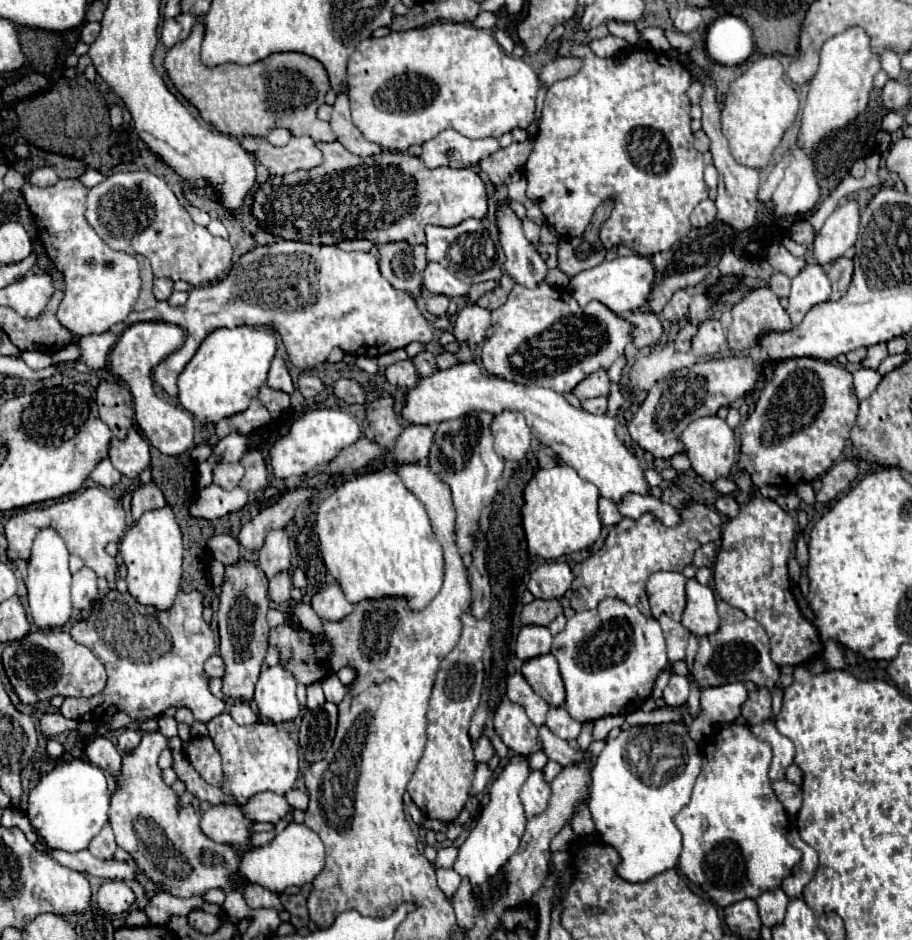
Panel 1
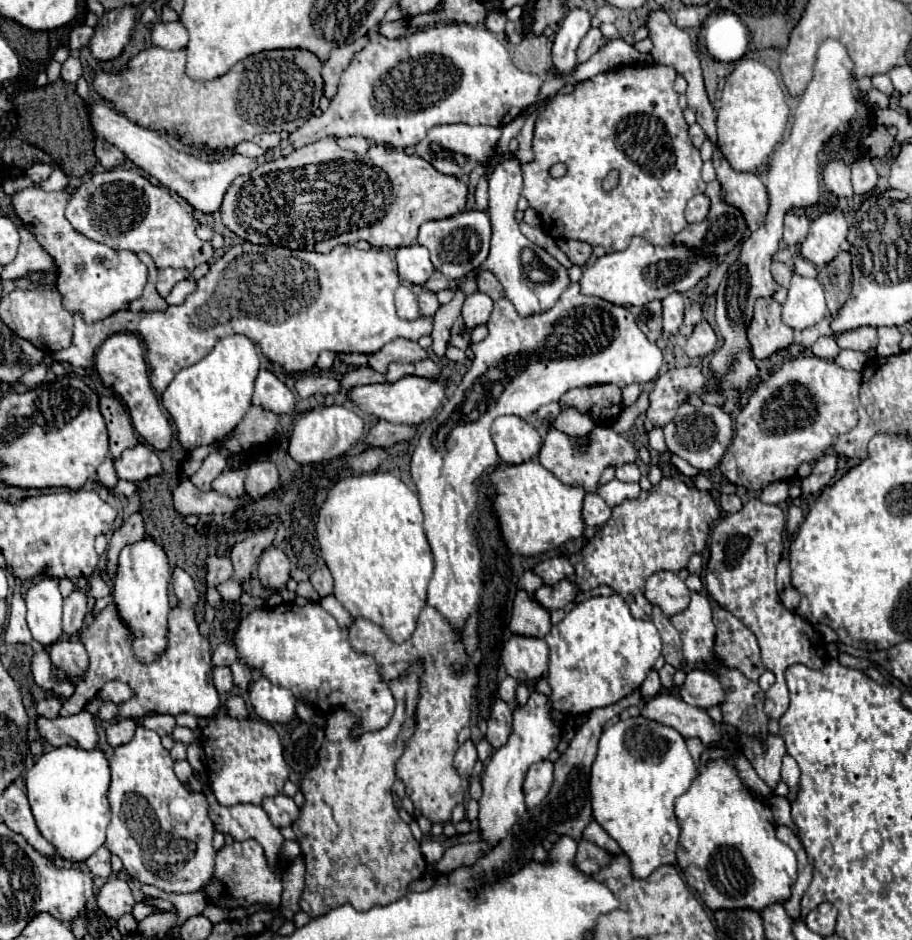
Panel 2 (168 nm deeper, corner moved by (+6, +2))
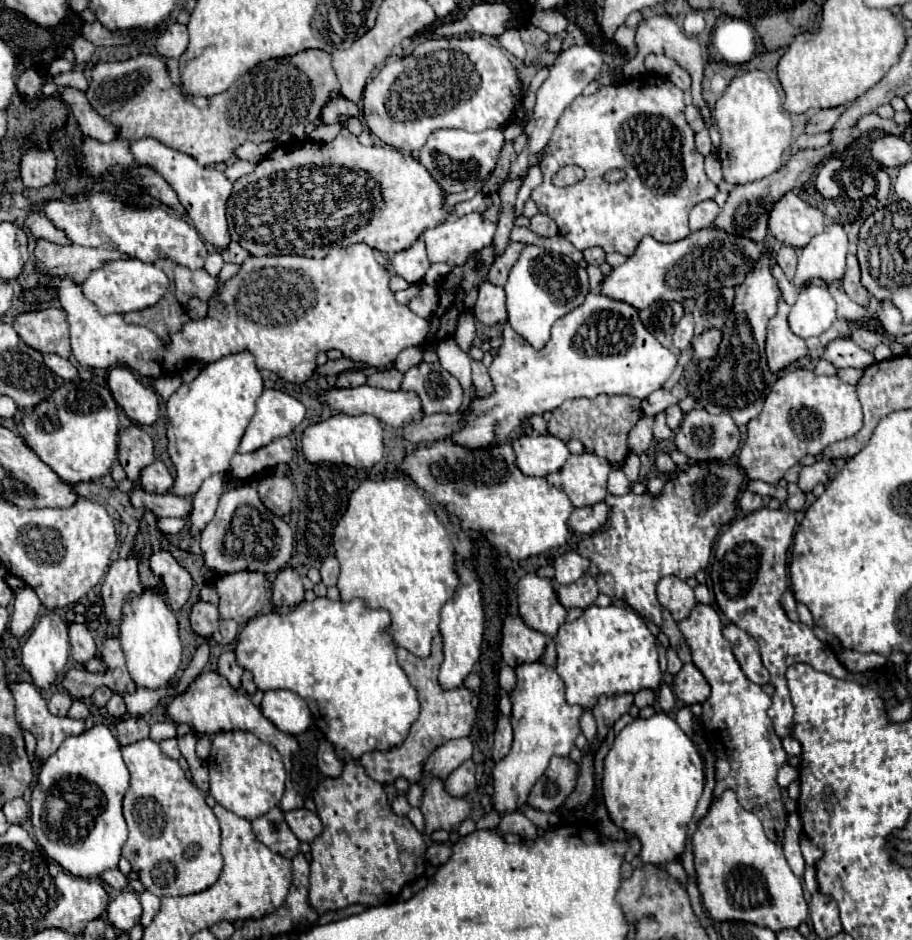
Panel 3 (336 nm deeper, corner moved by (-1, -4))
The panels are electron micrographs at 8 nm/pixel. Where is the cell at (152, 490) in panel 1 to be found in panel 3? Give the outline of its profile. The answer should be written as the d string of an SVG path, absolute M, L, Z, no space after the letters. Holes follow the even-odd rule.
M134 555L114 561L102 583L102 599L112 625L120 623L120 609L122 609L124 597L130 591L136 591L136 593L142 591L142 583L138 575L138 559Z

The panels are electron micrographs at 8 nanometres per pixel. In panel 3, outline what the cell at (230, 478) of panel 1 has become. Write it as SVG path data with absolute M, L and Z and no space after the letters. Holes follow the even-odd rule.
M240 485L228 489L218 503L214 519L204 527L200 547L204 551L204 561L210 569L216 569L224 575L234 571L262 571L276 573L292 557L292 531L290 527L272 515L260 501L252 485Z

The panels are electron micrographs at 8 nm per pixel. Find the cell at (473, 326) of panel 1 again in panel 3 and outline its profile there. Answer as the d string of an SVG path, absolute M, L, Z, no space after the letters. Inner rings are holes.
M484 281L480 285L478 301L474 305L474 317L484 325L496 325L496 323L506 321L508 309L506 309L504 289Z

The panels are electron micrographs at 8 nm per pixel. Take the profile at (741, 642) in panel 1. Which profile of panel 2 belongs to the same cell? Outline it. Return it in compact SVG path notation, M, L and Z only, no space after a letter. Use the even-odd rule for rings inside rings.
M723 607L713 609L713 623L717 627L715 655L727 667L739 669L747 679L757 681L765 667L759 657L755 635Z

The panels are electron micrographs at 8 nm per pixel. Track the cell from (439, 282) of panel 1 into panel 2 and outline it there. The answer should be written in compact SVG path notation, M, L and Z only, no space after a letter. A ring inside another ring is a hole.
M423 245L399 247L397 249L397 269L403 281L409 281L413 285L423 285L433 273L429 251Z

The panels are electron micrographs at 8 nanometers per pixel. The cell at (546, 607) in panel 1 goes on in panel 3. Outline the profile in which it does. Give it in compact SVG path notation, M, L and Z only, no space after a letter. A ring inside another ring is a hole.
M582 575L578 581L574 581L570 585L560 585L556 589L556 597L560 599L560 603L566 609L572 609L572 607L586 609L594 603L596 595L598 595L598 587L596 587L594 577L590 577L590 575Z

